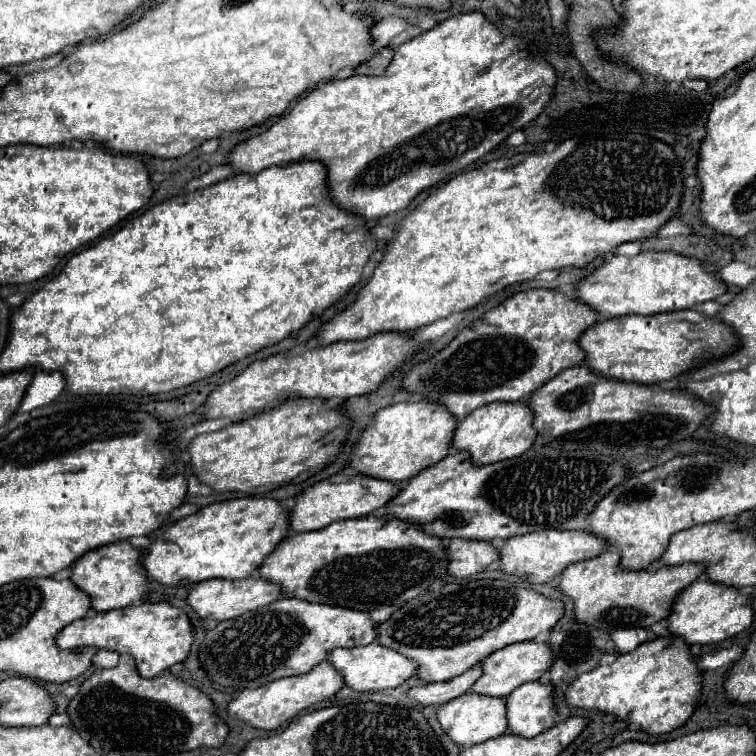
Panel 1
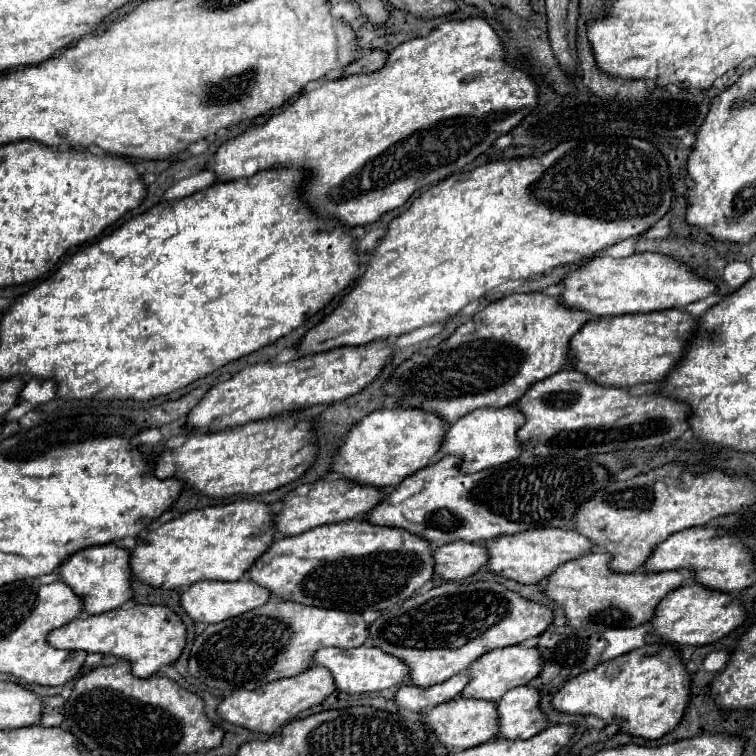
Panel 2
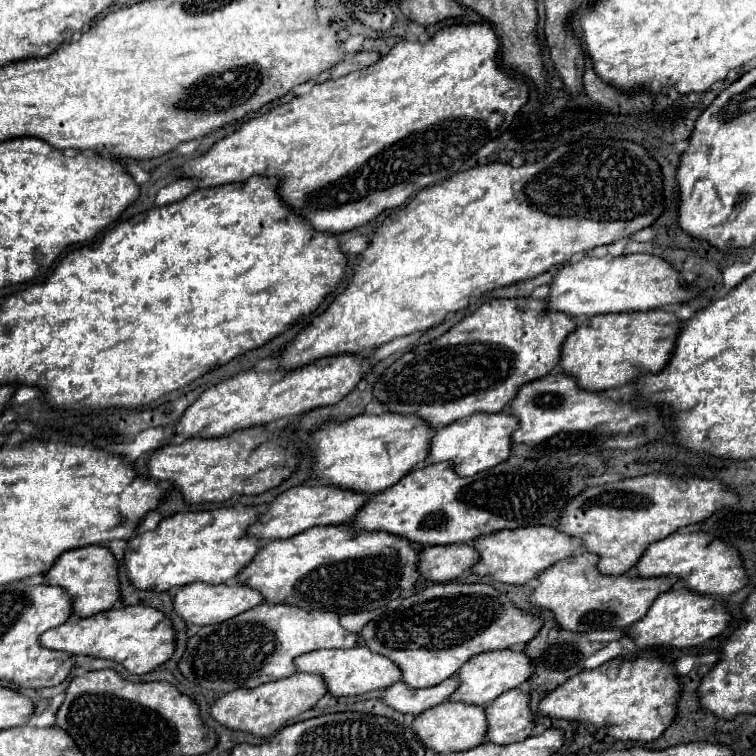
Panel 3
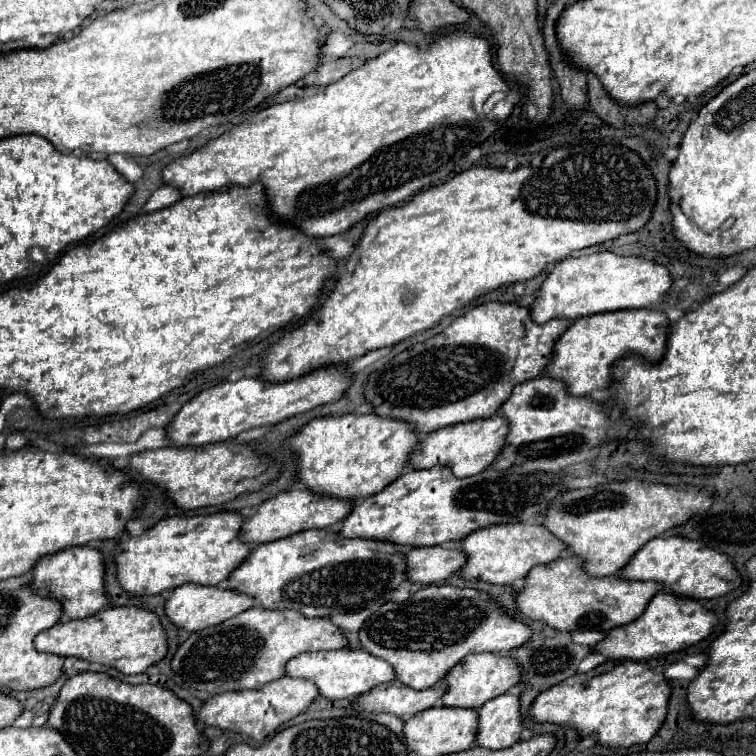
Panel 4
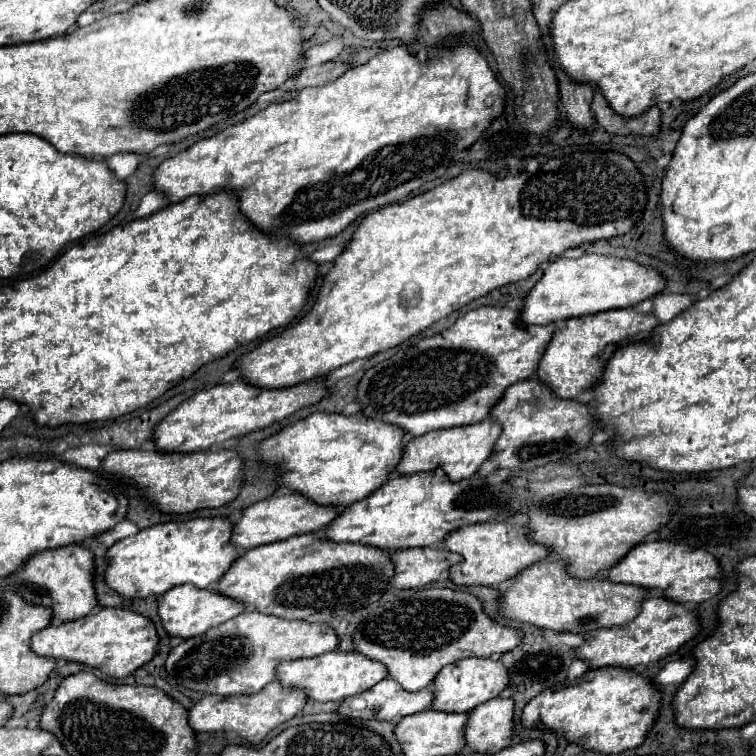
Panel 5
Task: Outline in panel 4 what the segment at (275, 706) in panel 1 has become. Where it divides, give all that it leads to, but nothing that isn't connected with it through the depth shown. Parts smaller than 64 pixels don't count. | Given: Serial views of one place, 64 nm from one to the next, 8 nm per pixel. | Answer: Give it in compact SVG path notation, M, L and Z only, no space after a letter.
M284 676L280 680L274 680L272 684L264 684L264 688L256 692L216 694L202 706L196 718L204 722L206 726L218 726L224 730L248 734L254 740L264 740L268 734L276 732L282 724L302 714L318 696L320 692L316 692L316 684L312 684L310 680L296 680L296 678Z

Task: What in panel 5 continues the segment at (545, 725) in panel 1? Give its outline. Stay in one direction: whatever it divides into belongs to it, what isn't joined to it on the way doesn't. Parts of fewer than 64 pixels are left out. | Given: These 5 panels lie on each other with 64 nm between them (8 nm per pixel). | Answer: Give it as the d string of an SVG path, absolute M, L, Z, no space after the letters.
M492 698L470 712L466 724L466 750L494 754L512 744L514 704L512 698Z

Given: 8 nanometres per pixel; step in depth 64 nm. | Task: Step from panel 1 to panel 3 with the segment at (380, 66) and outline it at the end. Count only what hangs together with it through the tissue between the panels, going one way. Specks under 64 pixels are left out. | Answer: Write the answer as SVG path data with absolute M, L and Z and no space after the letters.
M358 52L358 54L348 54L340 64L336 64L330 72L332 72L332 78L342 78L354 70L360 70L360 68L368 68L372 66L376 60L380 60L380 54L378 52Z

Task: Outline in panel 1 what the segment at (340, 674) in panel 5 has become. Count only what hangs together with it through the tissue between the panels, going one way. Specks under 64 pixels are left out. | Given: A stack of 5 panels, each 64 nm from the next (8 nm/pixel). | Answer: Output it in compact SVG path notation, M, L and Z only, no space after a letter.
M368 644L368 646L356 646L356 648L336 648L330 652L328 660L342 672L346 686L360 690L360 692L370 692L370 690L386 690L386 688L396 688L404 680L412 678L416 674L416 660L408 660L402 654L390 652L382 644Z

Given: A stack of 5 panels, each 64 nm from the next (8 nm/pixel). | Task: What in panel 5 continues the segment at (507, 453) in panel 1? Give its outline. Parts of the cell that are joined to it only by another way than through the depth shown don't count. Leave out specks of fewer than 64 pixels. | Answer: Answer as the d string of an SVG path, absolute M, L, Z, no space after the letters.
M486 418L484 422L456 426L456 428L448 428L448 430L434 430L424 436L412 438L404 448L404 456L398 464L398 472L414 474L414 472L428 472L428 470L442 468L450 480L458 482L462 478L472 476L482 466L482 462L486 462L486 458L494 450L494 444L496 444L500 432L502 432L500 424Z

